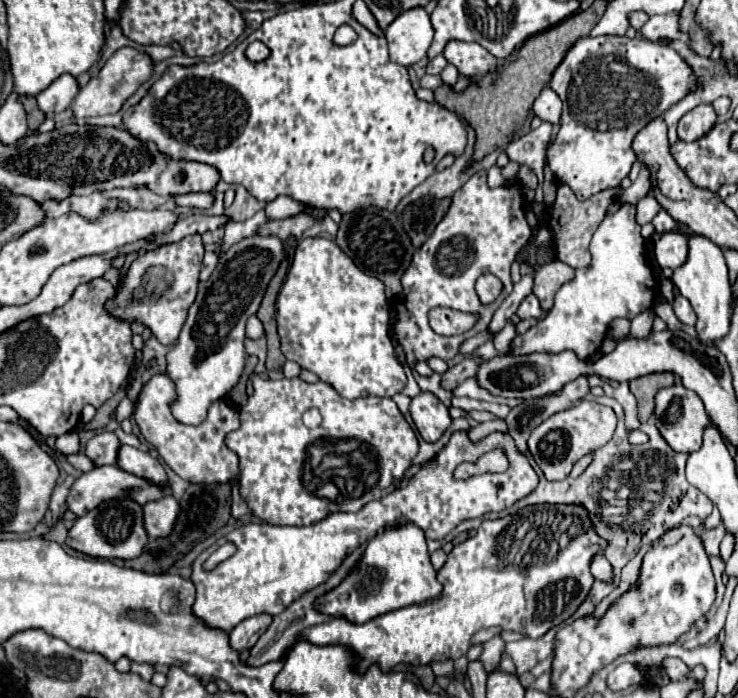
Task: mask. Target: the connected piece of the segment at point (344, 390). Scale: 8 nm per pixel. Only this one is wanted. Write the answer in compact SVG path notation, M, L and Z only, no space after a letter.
M325 237L301 239L277 297L275 319L283 355L315 373L341 397L393 397L405 387L407 377L395 359L389 333L383 283L359 271L335 241Z

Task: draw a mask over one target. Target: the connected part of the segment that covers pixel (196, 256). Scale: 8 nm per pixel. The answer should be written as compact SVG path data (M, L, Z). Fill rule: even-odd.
M197 233L197 235L185 237L183 241L161 245L155 251L147 251L145 255L137 257L129 265L129 269L121 271L121 275L119 275L119 287L117 287L115 295L111 299L107 299L107 303L105 303L107 313L113 315L113 317L117 317L117 319L121 319L121 321L129 321L129 323L137 321L143 327L149 327L151 333L157 337L157 341L163 343L163 345L177 343L179 331L181 331L181 327L185 325L185 319L187 319L187 309L193 305L195 295L197 295L199 269L201 269L201 261L203 261L203 251L205 251L203 249L203 241L201 241L201 235ZM151 265L167 265L167 269L173 271L173 275L175 275L171 291L165 297L157 299L157 301L145 297L145 293L139 289L141 275Z

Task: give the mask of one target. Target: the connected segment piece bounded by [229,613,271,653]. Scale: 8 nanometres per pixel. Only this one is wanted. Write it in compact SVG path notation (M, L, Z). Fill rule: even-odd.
M265 613L259 617L249 617L247 621L241 621L231 633L229 633L229 645L235 651L245 651L251 649L255 645L255 641L259 639L259 635L263 633L263 629L267 629L267 625L271 623L271 617L267 617Z

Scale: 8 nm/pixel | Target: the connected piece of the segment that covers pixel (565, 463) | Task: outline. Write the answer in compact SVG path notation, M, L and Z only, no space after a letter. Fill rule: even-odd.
M583 399L577 405L551 415L547 421L543 421L539 427L535 427L529 437L529 453L549 481L561 481L571 473L573 465L583 455L593 453L595 449L605 445L613 437L615 427L617 427L617 417L611 407ZM553 431L561 431L561 437L551 439L549 435ZM541 443L545 443L545 445L541 445Z

